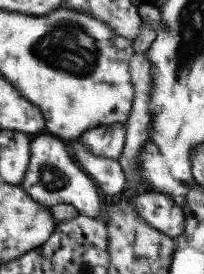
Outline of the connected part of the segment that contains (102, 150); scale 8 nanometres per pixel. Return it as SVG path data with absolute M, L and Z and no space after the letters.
M120 123L98 126L82 132L78 141L94 157L117 160L124 146L124 127Z

